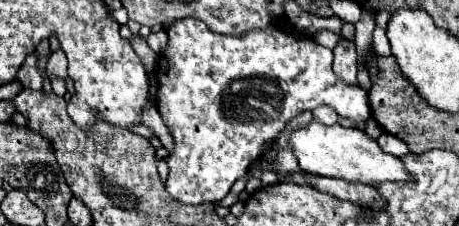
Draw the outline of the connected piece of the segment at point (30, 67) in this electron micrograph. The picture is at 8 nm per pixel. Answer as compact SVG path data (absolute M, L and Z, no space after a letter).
M35 53L27 56L23 65L17 73L17 79L24 88L41 90L43 87L43 78L37 67L37 57Z

